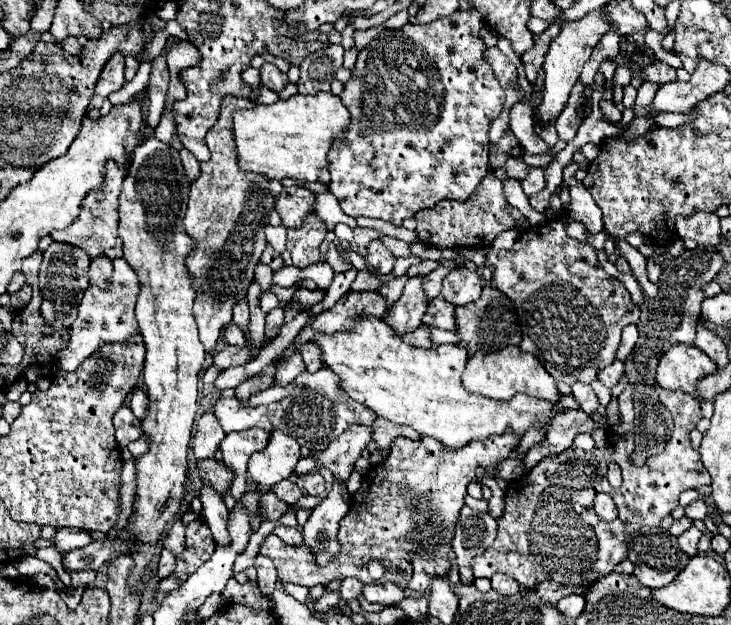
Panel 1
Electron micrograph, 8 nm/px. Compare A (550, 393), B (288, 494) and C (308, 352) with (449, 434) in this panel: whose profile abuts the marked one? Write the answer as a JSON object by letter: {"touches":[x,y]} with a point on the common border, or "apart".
{"A":{"touches":[501,399]},"B":"apart","C":{"touches":[318,350]}}

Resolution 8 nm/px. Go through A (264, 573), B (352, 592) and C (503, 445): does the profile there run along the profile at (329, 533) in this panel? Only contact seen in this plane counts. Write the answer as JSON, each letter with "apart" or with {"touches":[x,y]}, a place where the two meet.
{"A":"apart","B":"apart","C":{"touches":[337,542]}}

